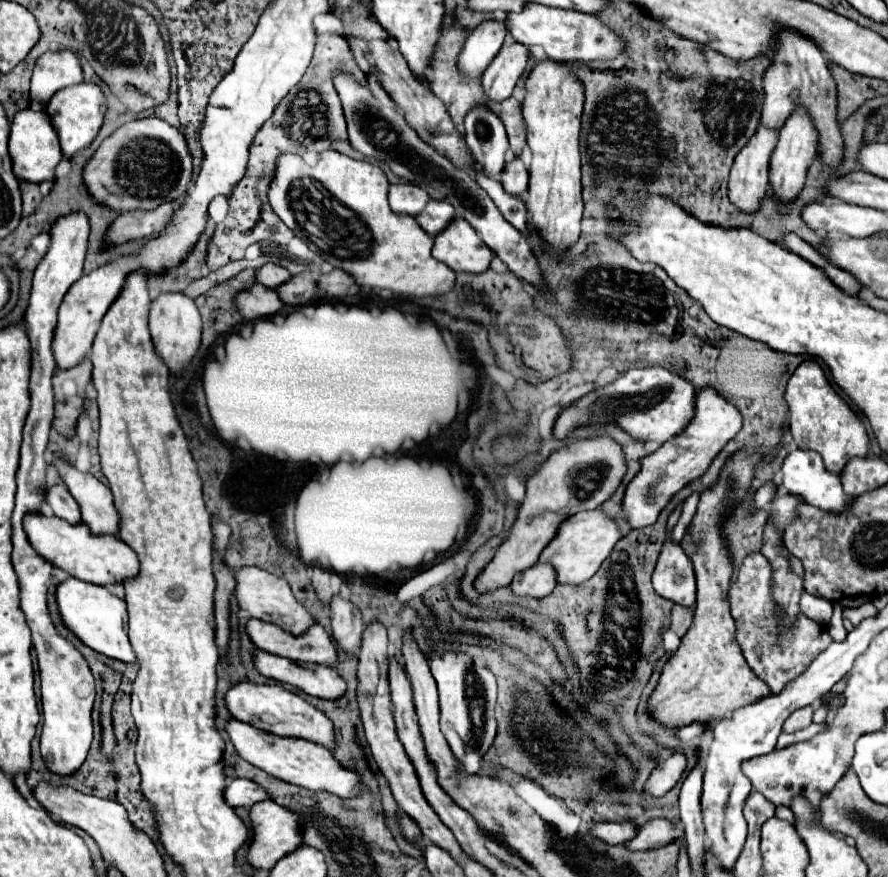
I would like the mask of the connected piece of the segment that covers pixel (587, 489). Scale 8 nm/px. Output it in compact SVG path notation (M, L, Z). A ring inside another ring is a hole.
M608 435L578 439L568 447L552 451L552 455L536 469L536 473L528 477L526 497L520 505L508 539L500 545L492 563L476 579L476 589L484 593L510 585L512 591L522 597L546 597L552 593L558 583L554 567L548 563L536 563L542 549L556 537L562 521L566 521L570 515L576 515L584 509L596 509L608 501L622 483L626 469L628 467L622 447Z

